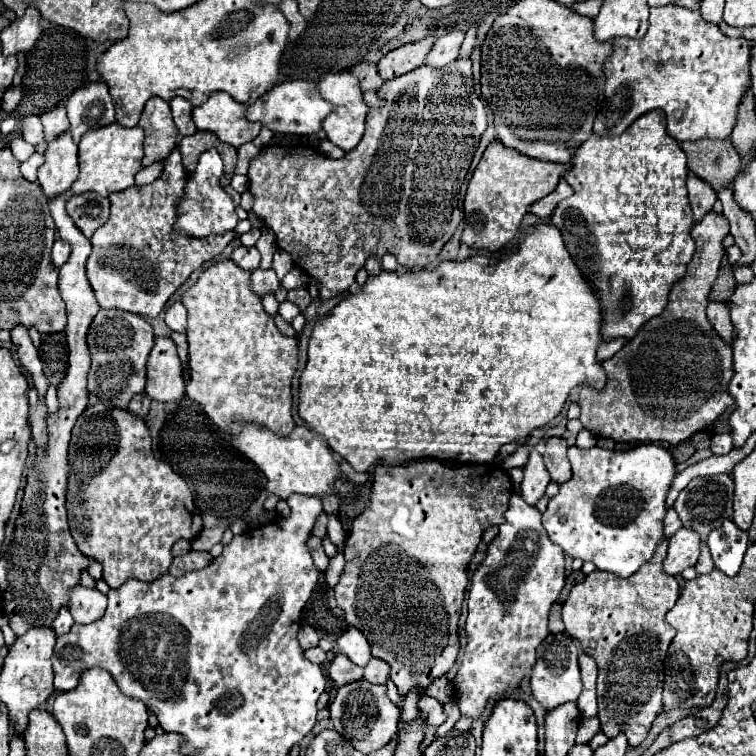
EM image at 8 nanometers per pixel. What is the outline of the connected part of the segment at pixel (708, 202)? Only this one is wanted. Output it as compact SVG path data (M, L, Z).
M689 172L689 178L687 178L687 190L689 190L689 204L691 204L691 210L693 210L693 216L699 222L713 208L717 194L707 182L699 180L691 172Z

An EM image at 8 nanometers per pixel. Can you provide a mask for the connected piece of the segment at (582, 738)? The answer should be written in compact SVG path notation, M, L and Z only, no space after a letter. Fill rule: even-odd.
M593 716L593 718L581 718L575 744L587 744L597 732L599 732L599 718L597 716Z

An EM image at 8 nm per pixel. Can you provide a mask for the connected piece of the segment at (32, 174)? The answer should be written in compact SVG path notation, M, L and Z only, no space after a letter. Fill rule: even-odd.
M39 152L31 154L31 156L21 164L21 174L23 174L29 182L37 182L37 168L39 168L43 162L45 162L43 154L39 154Z

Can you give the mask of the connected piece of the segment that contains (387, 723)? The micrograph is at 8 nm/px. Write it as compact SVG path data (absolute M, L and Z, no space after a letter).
M357 680L341 686L329 706L333 728L363 754L371 754L383 748L393 738L393 734L397 734L397 720L401 710L387 698L385 690L385 686L373 686L371 682Z

